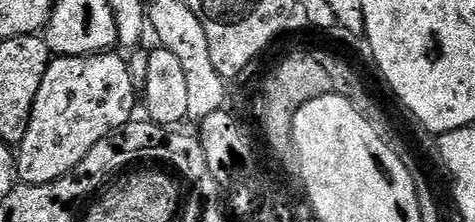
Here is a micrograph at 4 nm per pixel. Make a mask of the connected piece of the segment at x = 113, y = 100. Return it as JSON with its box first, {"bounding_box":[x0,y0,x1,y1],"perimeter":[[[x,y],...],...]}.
{"bounding_box":[17,53,137,186],"perimeter":[[[115,53],[86,54],[80,58],[52,57],[45,72],[45,80],[41,80],[33,112],[29,116],[29,128],[17,143],[17,178],[20,183],[44,186],[65,176],[70,170],[77,168],[77,164],[81,164],[85,156],[89,156],[89,148],[93,148],[97,140],[132,121],[134,114],[131,113],[137,110],[137,91],[129,76],[127,58],[122,53]]]}

